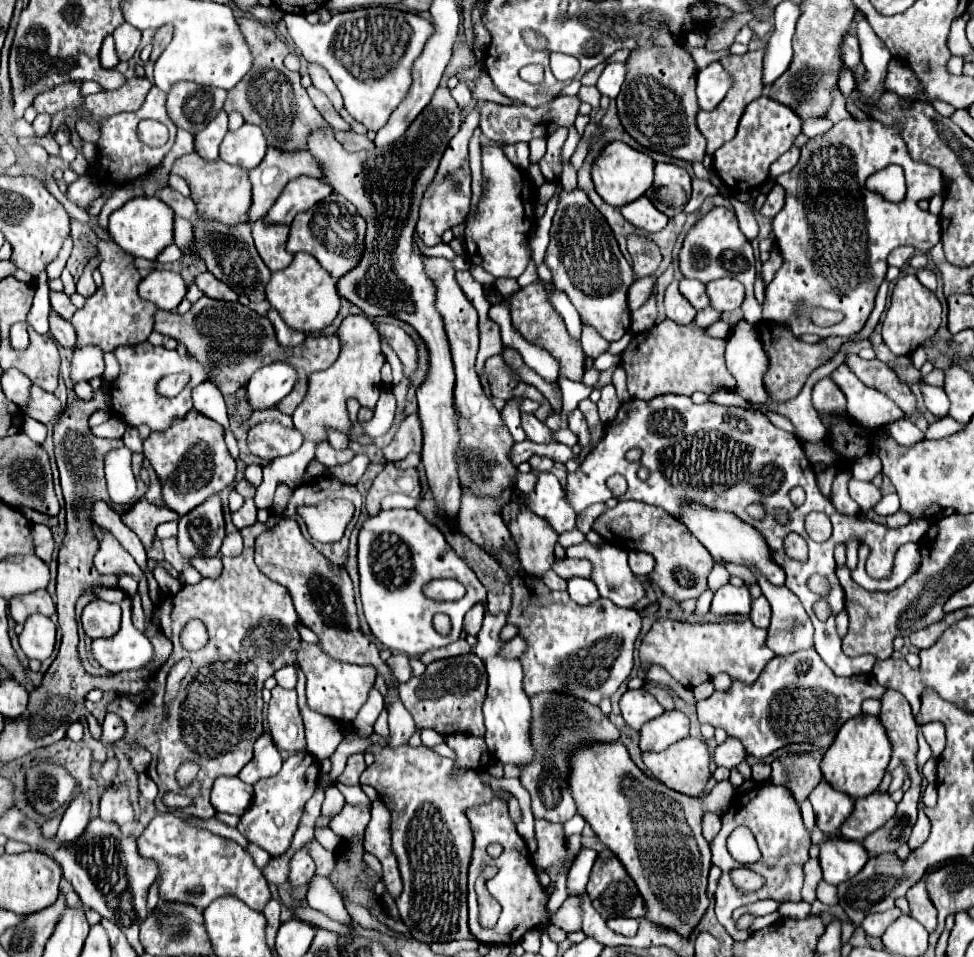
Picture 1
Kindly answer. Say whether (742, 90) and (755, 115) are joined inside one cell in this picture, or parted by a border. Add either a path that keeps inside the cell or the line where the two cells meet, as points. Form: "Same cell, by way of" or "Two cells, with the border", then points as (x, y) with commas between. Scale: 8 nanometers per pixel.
Two cells, with the border (713, 155), (718, 148), (721, 148), (726, 142), (729, 142), (736, 136), (746, 106), (752, 100), (756, 100), (756, 98), (763, 96), (765, 93)

